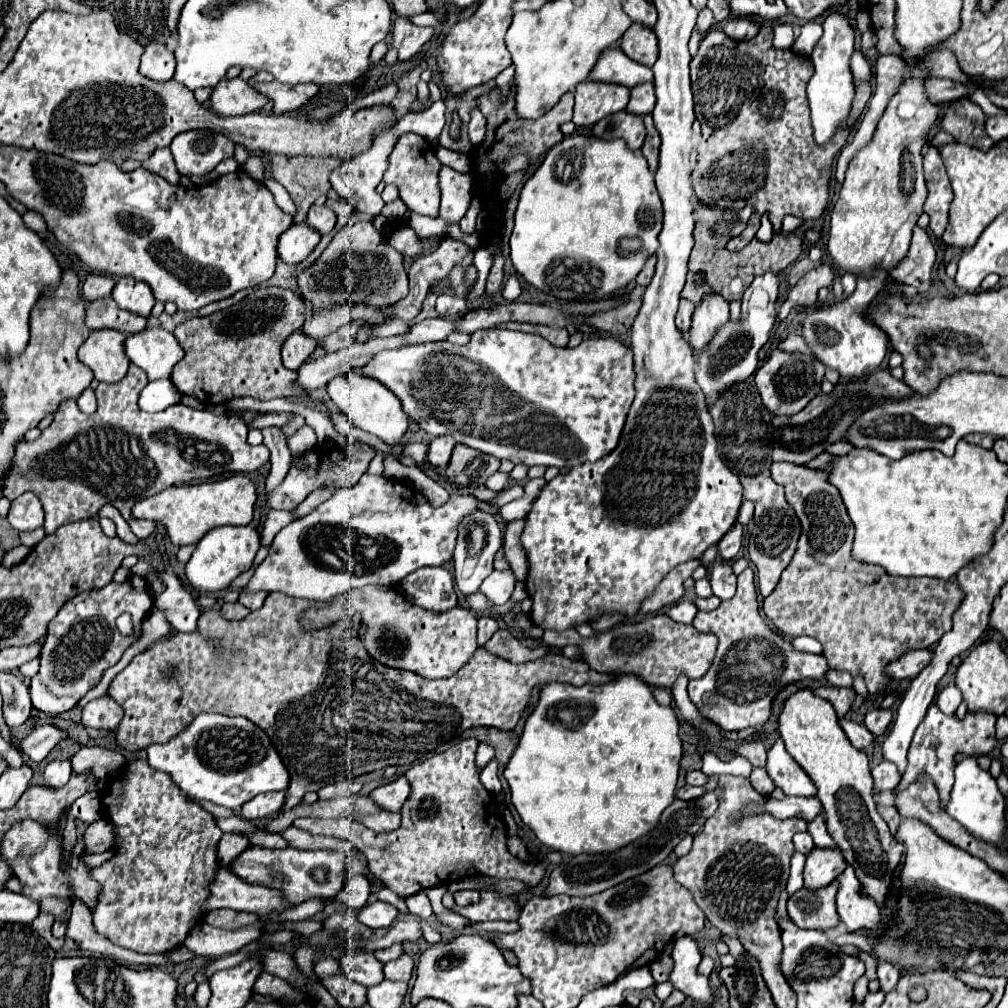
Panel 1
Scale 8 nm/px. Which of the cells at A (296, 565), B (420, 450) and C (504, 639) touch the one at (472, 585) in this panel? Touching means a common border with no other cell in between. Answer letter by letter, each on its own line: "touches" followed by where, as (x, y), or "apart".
A: touches (457, 530)
B: apart
C: apart

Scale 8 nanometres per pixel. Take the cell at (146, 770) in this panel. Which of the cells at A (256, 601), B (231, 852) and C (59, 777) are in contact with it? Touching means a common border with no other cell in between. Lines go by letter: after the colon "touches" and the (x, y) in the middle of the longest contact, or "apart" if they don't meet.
A: apart
B: touches (216, 848)
C: apart

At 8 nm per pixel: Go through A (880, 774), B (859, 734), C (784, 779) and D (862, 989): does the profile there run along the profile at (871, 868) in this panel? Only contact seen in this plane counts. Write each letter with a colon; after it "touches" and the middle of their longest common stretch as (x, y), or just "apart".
A: touches (872, 778)
B: touches (848, 737)
C: touches (798, 764)
D: apart

